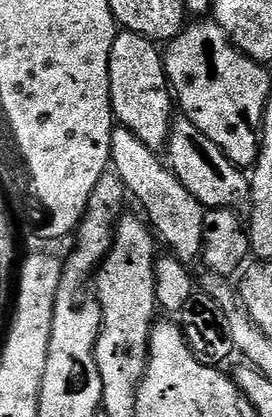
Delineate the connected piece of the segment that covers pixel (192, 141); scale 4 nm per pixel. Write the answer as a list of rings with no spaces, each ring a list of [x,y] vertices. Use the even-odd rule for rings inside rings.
[[[176,119],[172,123],[172,131],[168,135],[166,161],[172,173],[178,175],[182,187],[198,199],[198,203],[209,209],[235,209],[244,211],[249,208],[252,200],[252,183],[249,174],[233,163],[220,150],[218,143],[206,139],[194,123],[187,119]]]

